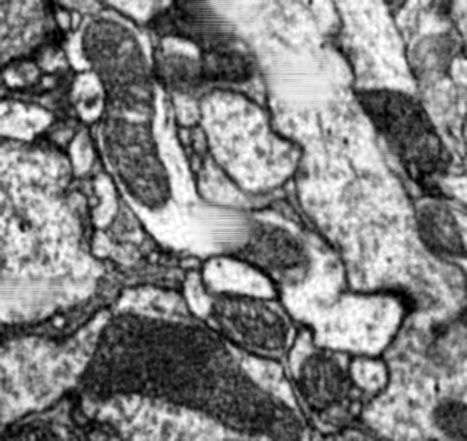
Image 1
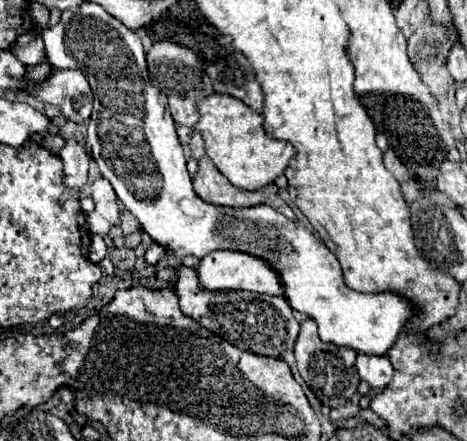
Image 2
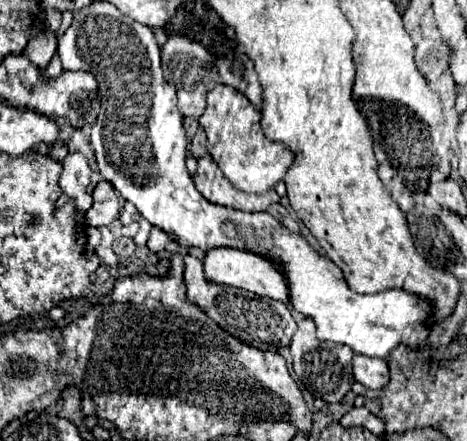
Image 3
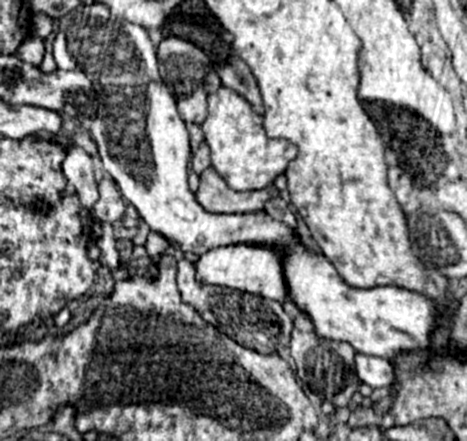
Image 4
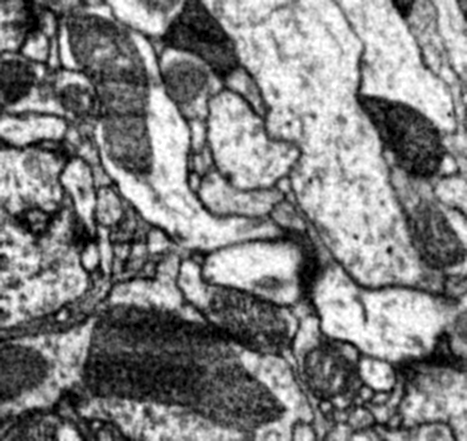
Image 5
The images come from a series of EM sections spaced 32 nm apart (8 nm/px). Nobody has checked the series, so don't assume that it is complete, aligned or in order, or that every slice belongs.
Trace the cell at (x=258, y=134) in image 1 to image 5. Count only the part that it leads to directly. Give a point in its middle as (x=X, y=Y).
(x=242, y=152)

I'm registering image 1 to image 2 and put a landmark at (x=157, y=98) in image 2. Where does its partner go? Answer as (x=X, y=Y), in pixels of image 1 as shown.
(x=163, y=97)

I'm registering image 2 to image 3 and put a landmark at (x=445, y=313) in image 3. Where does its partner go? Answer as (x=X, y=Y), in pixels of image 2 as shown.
(x=443, y=314)

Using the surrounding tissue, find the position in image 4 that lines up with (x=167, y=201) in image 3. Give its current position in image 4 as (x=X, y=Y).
(x=167, y=210)

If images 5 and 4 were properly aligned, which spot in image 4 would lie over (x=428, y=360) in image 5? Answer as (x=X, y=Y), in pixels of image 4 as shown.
(x=425, y=357)

